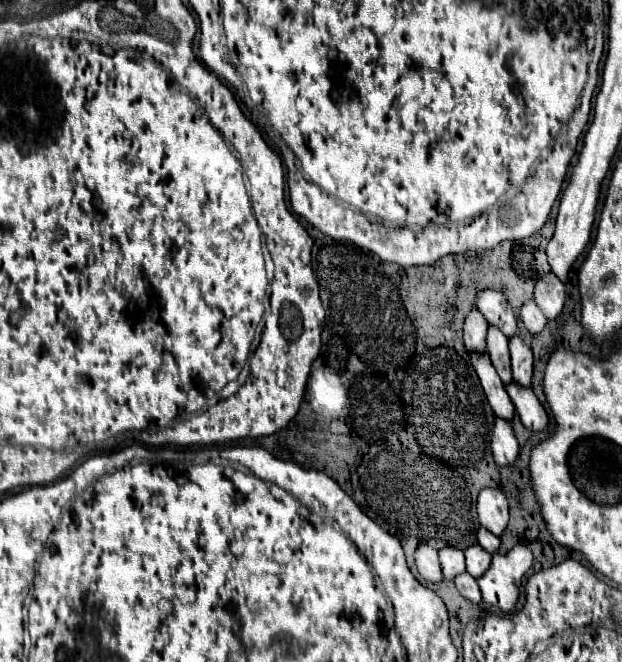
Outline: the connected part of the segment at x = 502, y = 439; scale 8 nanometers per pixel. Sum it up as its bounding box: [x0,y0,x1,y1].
[492,418,520,468]

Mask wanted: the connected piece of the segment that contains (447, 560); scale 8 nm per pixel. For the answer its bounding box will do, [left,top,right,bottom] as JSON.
[438,546,466,580]

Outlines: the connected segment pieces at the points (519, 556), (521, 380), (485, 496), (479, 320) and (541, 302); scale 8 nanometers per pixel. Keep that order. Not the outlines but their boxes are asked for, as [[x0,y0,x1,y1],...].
[[478,544,532,612],[510,336,532,388],[478,488,510,536],[464,308,488,354],[534,272,564,320]]

